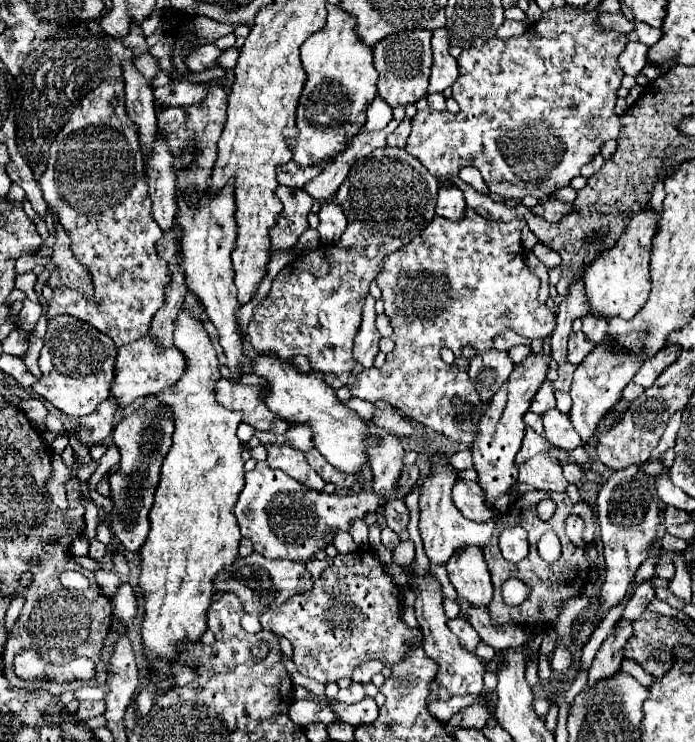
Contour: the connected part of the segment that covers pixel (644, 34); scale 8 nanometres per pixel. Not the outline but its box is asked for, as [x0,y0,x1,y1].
[635,22,663,46]

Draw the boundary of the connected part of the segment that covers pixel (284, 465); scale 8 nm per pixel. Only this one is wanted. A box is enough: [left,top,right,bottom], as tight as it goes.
[265,444,325,490]

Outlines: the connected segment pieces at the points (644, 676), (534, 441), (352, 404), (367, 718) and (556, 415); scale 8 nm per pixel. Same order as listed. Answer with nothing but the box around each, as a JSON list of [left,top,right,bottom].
[[623,660,655,688],[515,428,551,466],[346,396,377,420],[333,696,379,726],[543,408,581,450]]

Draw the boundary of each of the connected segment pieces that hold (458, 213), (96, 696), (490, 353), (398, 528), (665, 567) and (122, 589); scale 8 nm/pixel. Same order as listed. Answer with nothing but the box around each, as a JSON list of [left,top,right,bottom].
[[437,186,465,220],[75,686,107,700],[469,348,513,402],[385,500,409,532],[655,556,675,580],[113,582,137,622]]

